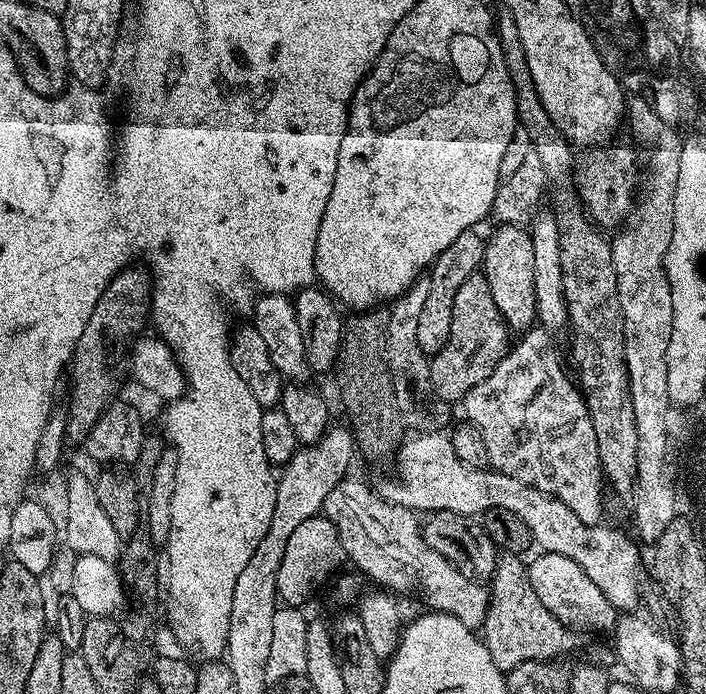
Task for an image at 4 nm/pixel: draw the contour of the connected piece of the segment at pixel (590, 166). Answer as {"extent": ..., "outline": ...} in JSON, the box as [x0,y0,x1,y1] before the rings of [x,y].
{"extent":[575,143,638,230],"outline":[[[609,143],[595,149],[593,156],[579,161],[575,169],[575,182],[592,224],[601,229],[616,230],[632,215],[638,196],[638,152],[631,143]]]}

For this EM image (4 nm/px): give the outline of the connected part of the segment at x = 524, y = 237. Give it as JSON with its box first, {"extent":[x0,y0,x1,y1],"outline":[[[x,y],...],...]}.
{"extent":[482,224,537,334],"outline":[[[500,224],[497,229],[492,237],[489,235],[484,241],[482,275],[490,286],[490,295],[494,298],[494,306],[498,306],[509,329],[513,333],[523,334],[537,323],[536,295],[534,294],[534,242],[531,231],[519,224]]]}

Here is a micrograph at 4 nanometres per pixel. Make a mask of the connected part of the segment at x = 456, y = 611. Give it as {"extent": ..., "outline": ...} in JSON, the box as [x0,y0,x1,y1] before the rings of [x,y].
{"extent":[322,478,489,630],"outline":[[[346,478],[342,482],[338,482],[338,486],[334,486],[334,490],[330,490],[330,494],[326,494],[326,502],[322,509],[323,515],[337,527],[347,559],[351,562],[353,560],[361,568],[359,571],[365,577],[368,575],[377,580],[380,583],[377,585],[381,589],[391,590],[396,594],[405,592],[408,596],[417,596],[425,604],[423,606],[425,609],[433,612],[445,612],[458,618],[458,622],[462,622],[462,626],[473,630],[479,629],[488,614],[489,589],[483,583],[473,580],[467,572],[457,568],[446,558],[442,558],[442,554],[438,554],[424,541],[421,521],[411,508],[403,508],[388,500],[383,500],[379,491],[372,489],[371,492],[362,481],[352,479]]]}

